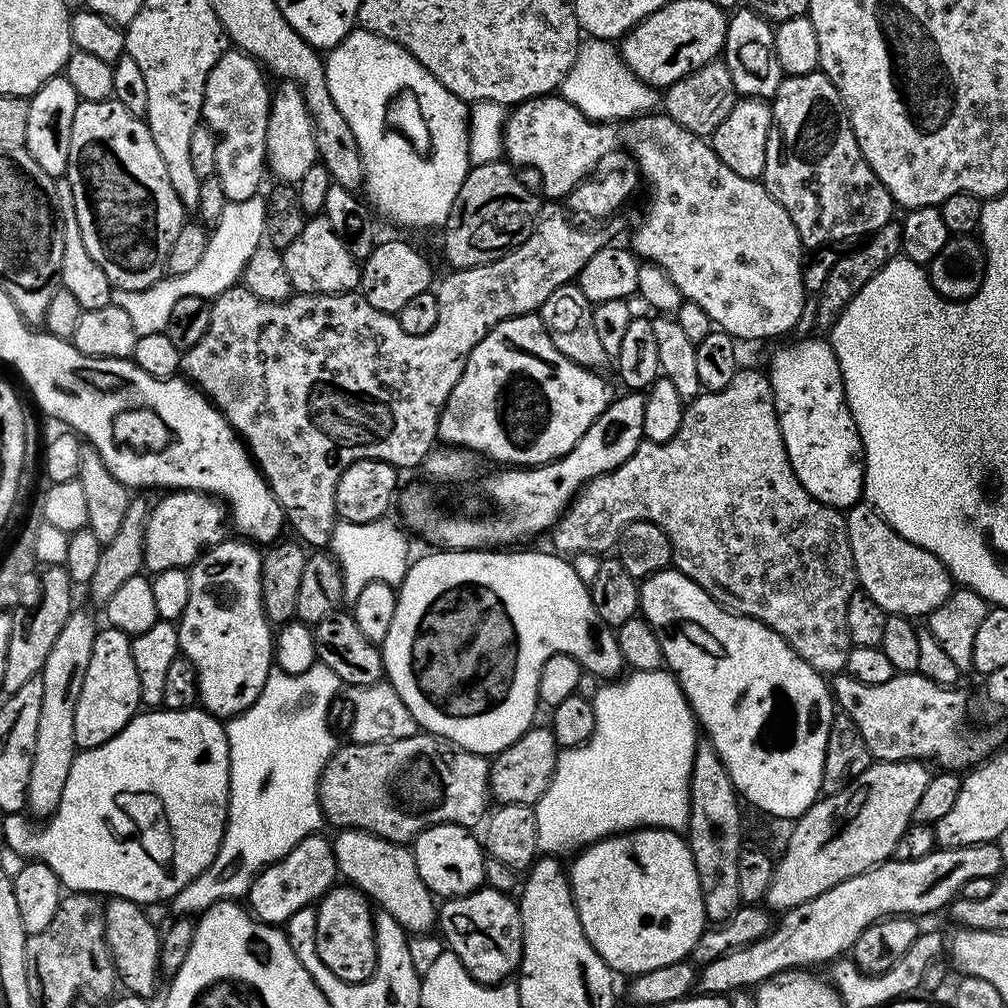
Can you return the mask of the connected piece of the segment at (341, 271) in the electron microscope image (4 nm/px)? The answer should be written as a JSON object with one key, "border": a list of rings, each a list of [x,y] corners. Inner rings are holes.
{"border":[[[323,214],[305,219],[302,234],[283,248],[286,275],[290,277],[293,289],[306,294],[338,294],[355,292],[360,286],[361,261],[347,248],[346,240],[339,237]]]}

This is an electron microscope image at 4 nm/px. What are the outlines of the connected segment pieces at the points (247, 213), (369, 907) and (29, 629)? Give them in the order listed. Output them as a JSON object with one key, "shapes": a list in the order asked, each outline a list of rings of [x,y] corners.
{"shapes":[[[[260,194],[254,198],[246,198],[246,202],[229,202],[211,229],[206,254],[202,254],[198,266],[193,266],[187,274],[165,275],[164,279],[154,282],[154,286],[146,290],[118,288],[113,291],[112,303],[129,316],[137,336],[165,331],[174,306],[182,298],[201,296],[204,300],[211,301],[221,296],[226,289],[237,287],[238,281],[243,277],[246,262],[250,262],[250,254],[254,254],[254,250],[265,239],[265,207],[265,197]]],[[[333,886],[333,888],[319,900],[316,909],[316,949],[318,958],[326,962],[330,974],[338,974],[342,982],[357,984],[366,978],[370,978],[376,969],[376,934],[374,932],[373,905],[367,896],[359,888],[351,886]]],[[[53,564],[45,567],[38,576],[38,588],[40,584],[40,605],[29,616],[13,619],[12,633],[10,634],[10,650],[6,650],[6,672],[2,677],[5,693],[18,690],[30,678],[40,675],[42,666],[46,662],[46,654],[54,647],[54,641],[58,639],[58,633],[62,631],[62,625],[66,618],[70,618],[74,601],[72,591],[74,585],[68,571],[62,564]]]]}

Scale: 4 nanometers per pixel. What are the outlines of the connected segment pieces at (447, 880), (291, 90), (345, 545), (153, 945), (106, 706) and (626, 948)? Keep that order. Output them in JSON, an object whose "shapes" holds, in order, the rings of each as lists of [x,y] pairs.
{"shapes":[[[[432,824],[426,830],[416,835],[411,845],[412,857],[416,860],[418,874],[422,874],[422,882],[426,882],[428,889],[440,898],[451,898],[453,896],[465,896],[476,891],[485,883],[484,861],[486,853],[481,841],[472,837],[473,833],[467,828],[457,824]]],[[[280,80],[279,83],[271,89],[272,105],[270,106],[270,114],[266,122],[266,155],[268,160],[266,168],[269,173],[272,172],[277,177],[277,181],[283,182],[289,186],[299,185],[301,178],[306,174],[306,170],[310,170],[310,166],[314,166],[318,162],[316,154],[316,129],[312,127],[312,116],[308,112],[306,106],[306,98],[302,94],[302,90],[292,80]]],[[[387,519],[375,520],[369,524],[340,522],[333,528],[330,552],[339,568],[345,601],[356,600],[358,590],[362,590],[362,586],[370,586],[370,582],[375,580],[393,586],[399,586],[403,582],[410,563],[408,548],[404,545],[405,533],[388,523]]],[[[121,896],[111,897],[103,905],[104,941],[108,944],[108,953],[116,967],[119,983],[124,984],[134,996],[152,998],[156,992],[156,983],[162,979],[160,970],[160,942],[162,932],[157,925],[146,918],[143,907]]],[[[111,626],[101,627],[94,638],[90,666],[86,666],[82,694],[78,694],[78,706],[74,709],[74,738],[77,749],[102,746],[125,728],[141,708],[138,670],[134,667],[131,639],[122,630]]],[[[638,828],[597,840],[577,851],[575,856],[572,868],[570,864],[570,879],[582,930],[586,930],[586,938],[590,938],[594,950],[613,973],[639,974],[658,970],[689,955],[706,929],[706,917],[702,890],[698,886],[698,870],[694,870],[690,846],[681,833],[665,828]]]]}

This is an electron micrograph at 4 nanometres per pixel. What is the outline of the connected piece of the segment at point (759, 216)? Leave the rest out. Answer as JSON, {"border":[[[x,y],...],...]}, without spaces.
{"border":[[[559,94],[539,96],[523,100],[507,113],[502,125],[502,152],[513,165],[521,169],[533,168],[540,175],[545,197],[564,198],[593,175],[605,158],[620,147],[629,148],[639,175],[643,179],[645,176],[656,191],[644,221],[632,236],[631,251],[641,261],[658,265],[686,300],[698,302],[698,306],[710,314],[713,325],[721,332],[729,332],[737,341],[772,340],[775,336],[786,335],[799,322],[806,299],[800,265],[802,245],[794,222],[790,222],[790,214],[778,206],[760,180],[734,174],[705,137],[678,126],[678,122],[666,114],[656,115],[634,116],[623,122],[601,122],[593,120]]]}

